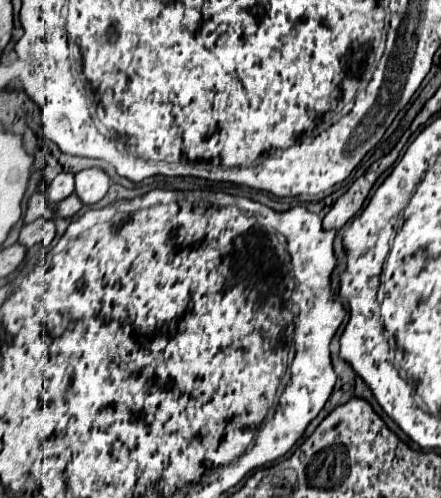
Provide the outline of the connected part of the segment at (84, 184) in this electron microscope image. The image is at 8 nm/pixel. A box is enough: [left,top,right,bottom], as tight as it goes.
[76,169,110,205]

